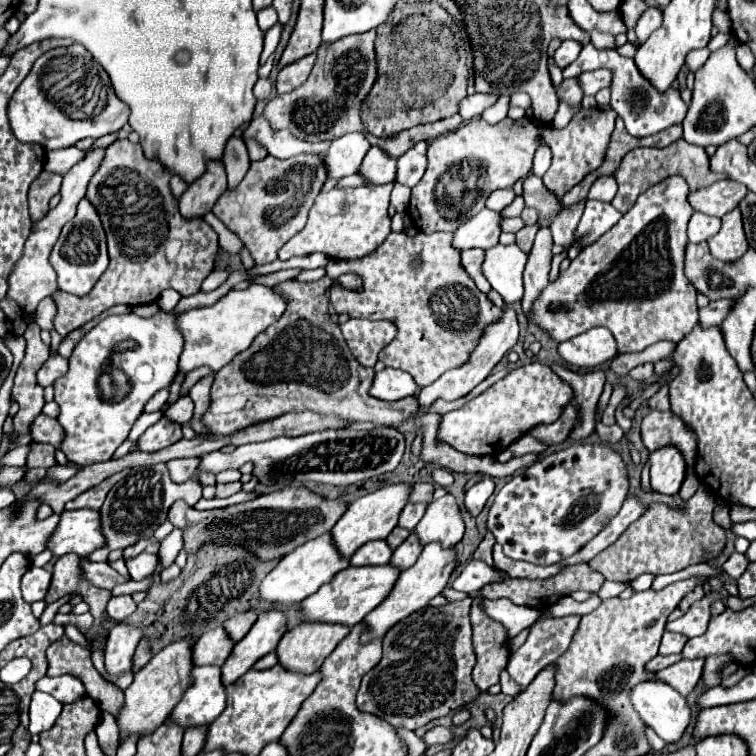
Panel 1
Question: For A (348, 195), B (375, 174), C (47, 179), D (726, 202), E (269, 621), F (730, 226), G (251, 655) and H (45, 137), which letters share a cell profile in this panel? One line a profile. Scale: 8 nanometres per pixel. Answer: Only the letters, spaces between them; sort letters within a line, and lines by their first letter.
A
B
C
D
E G
F
H

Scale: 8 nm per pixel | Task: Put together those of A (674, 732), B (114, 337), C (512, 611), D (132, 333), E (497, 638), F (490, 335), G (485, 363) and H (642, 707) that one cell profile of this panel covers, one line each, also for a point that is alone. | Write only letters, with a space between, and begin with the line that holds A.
A H
B D
C
E
F G

